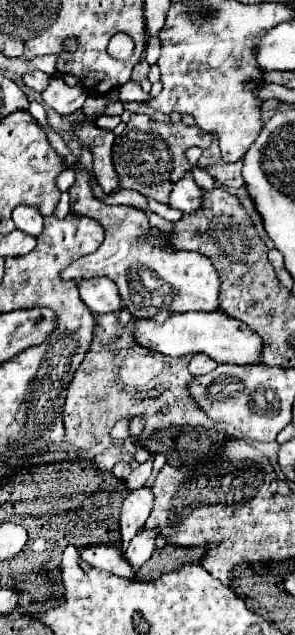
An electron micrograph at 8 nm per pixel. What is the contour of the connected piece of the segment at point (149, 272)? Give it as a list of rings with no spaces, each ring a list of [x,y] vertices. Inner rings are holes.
[[[82,164],[72,166],[76,182],[70,186],[70,212],[74,216],[86,216],[102,224],[106,238],[102,246],[88,256],[78,258],[60,274],[62,280],[82,280],[94,276],[106,276],[118,286],[118,294],[124,306],[134,318],[154,318],[158,312],[188,312],[202,310],[214,312],[218,308],[218,274],[212,262],[200,252],[176,250],[168,244],[162,232],[152,232],[148,216],[132,206],[108,206],[92,192],[92,174]],[[150,236],[160,238],[160,244],[152,244]]]

